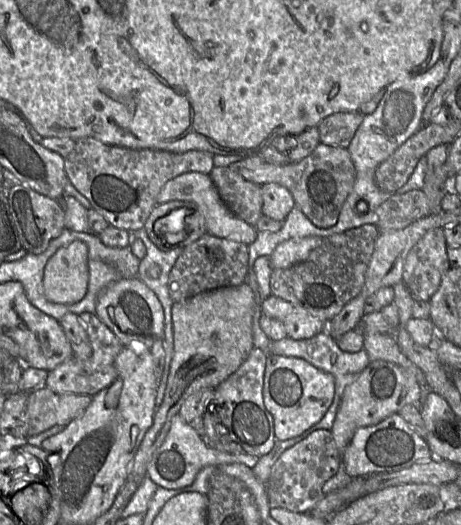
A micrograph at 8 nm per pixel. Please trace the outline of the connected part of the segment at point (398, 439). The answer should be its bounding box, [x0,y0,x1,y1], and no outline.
[342,413,433,478]

